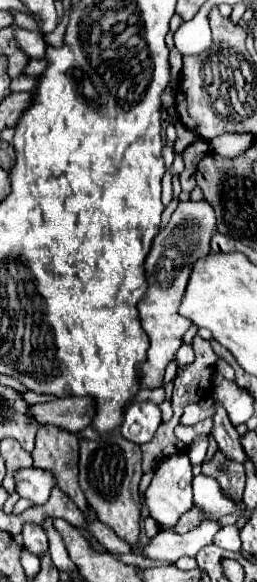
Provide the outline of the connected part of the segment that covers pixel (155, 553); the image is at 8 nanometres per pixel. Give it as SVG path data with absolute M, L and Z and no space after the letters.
M203 521L197 529L189 531L189 533L169 533L169 531L159 531L151 543L143 549L145 557L149 559L165 559L175 563L177 559L189 555L195 557L205 545L213 543L215 533L221 529L223 525L219 521Z

